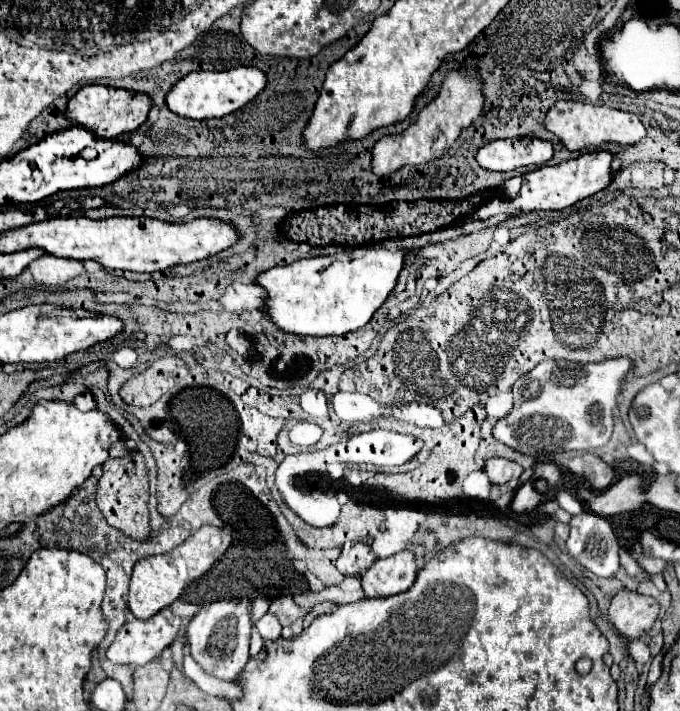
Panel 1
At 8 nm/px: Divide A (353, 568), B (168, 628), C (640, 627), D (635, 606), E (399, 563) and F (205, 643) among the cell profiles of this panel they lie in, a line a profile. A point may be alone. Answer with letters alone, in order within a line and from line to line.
A
B
C D
E
F

